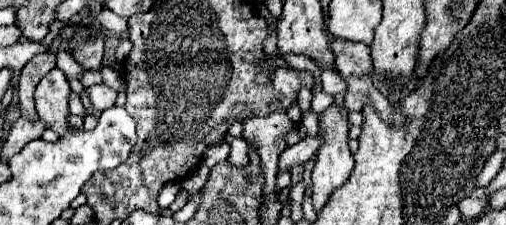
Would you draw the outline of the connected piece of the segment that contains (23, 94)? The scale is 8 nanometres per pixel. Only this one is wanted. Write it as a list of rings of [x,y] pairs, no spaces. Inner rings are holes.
[[[65,26],[61,28],[61,32],[57,32],[57,36],[47,52],[35,54],[21,70],[18,86],[20,111],[21,115],[27,116],[33,122],[40,119],[37,112],[33,110],[33,90],[37,86],[37,80],[43,78],[43,74],[47,74],[55,66],[55,54],[57,54],[57,48],[63,40],[63,30],[65,30]],[[41,62],[45,62],[45,64],[41,64]]]

